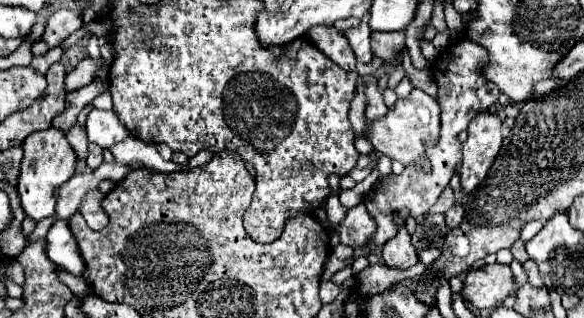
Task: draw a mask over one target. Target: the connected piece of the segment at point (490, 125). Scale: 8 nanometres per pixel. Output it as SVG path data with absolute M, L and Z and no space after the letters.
M477 113L467 127L467 141L463 143L463 163L459 167L461 187L471 193L487 175L501 149L501 119L495 113Z

